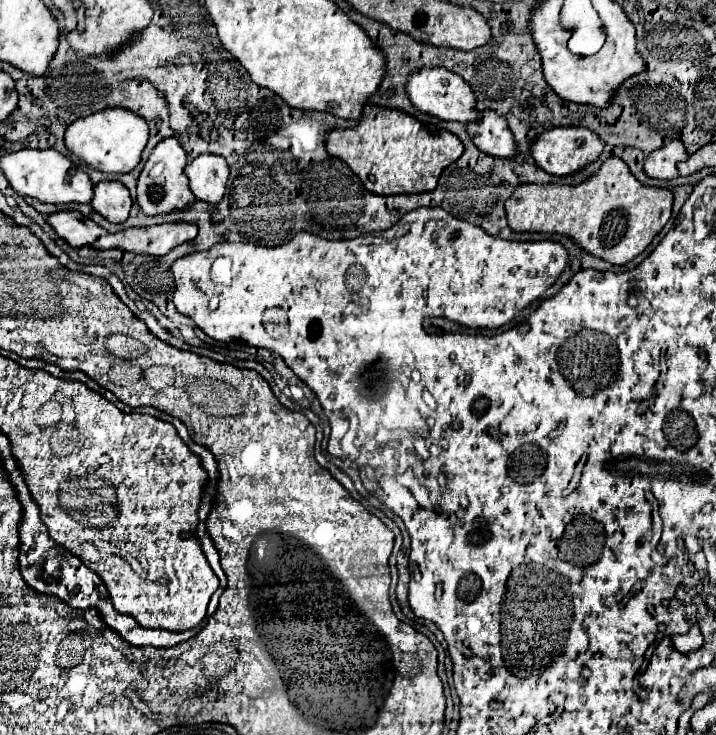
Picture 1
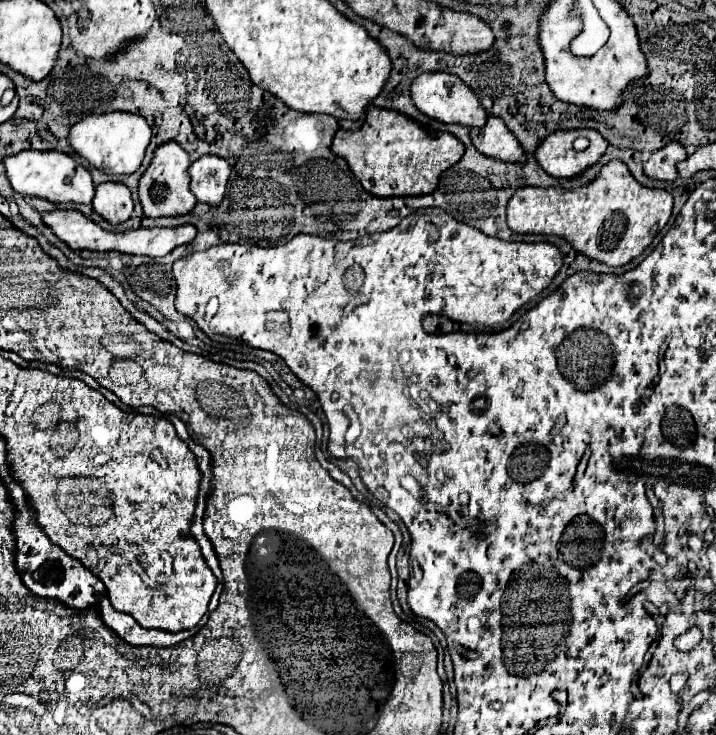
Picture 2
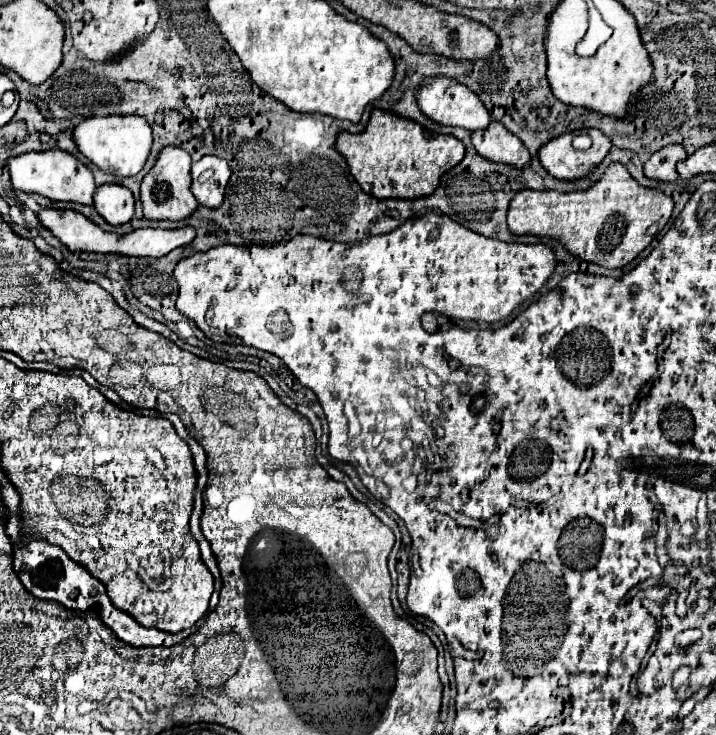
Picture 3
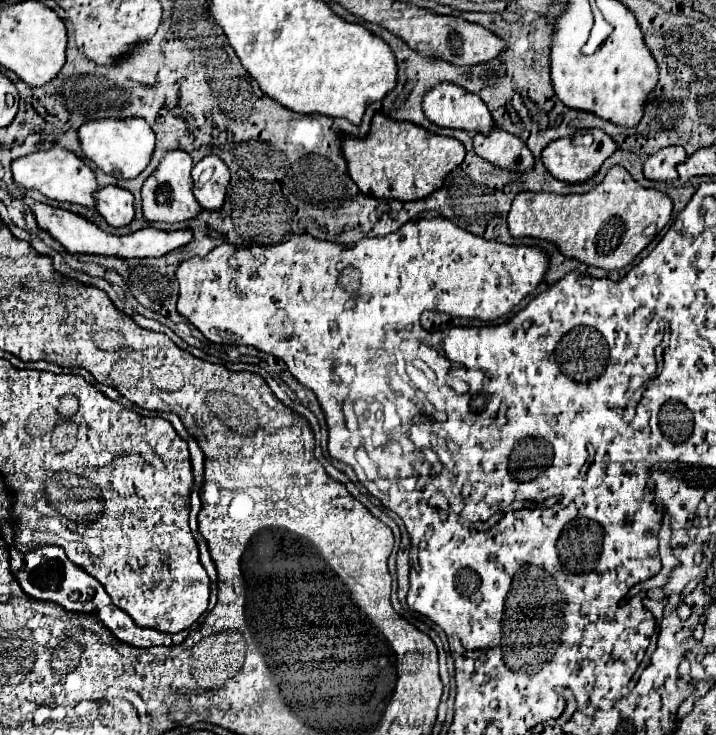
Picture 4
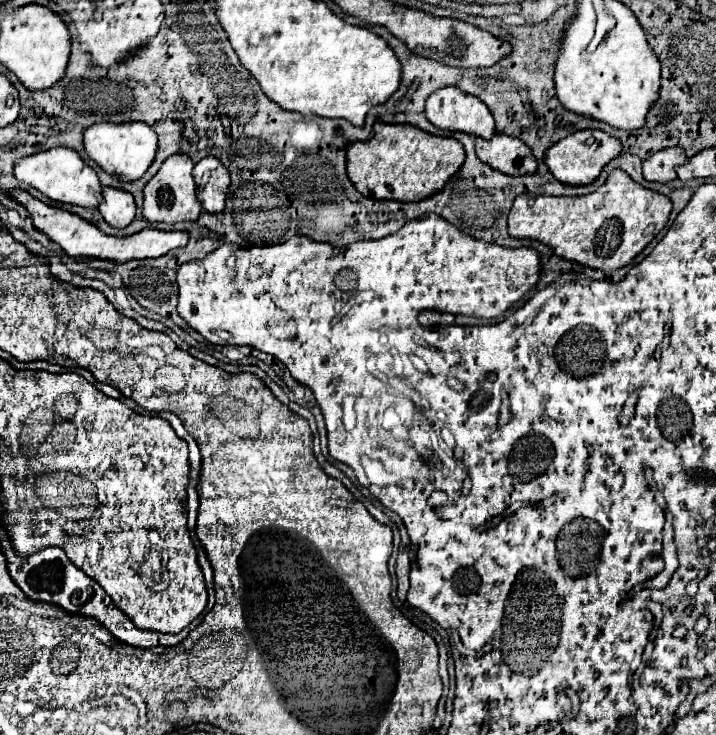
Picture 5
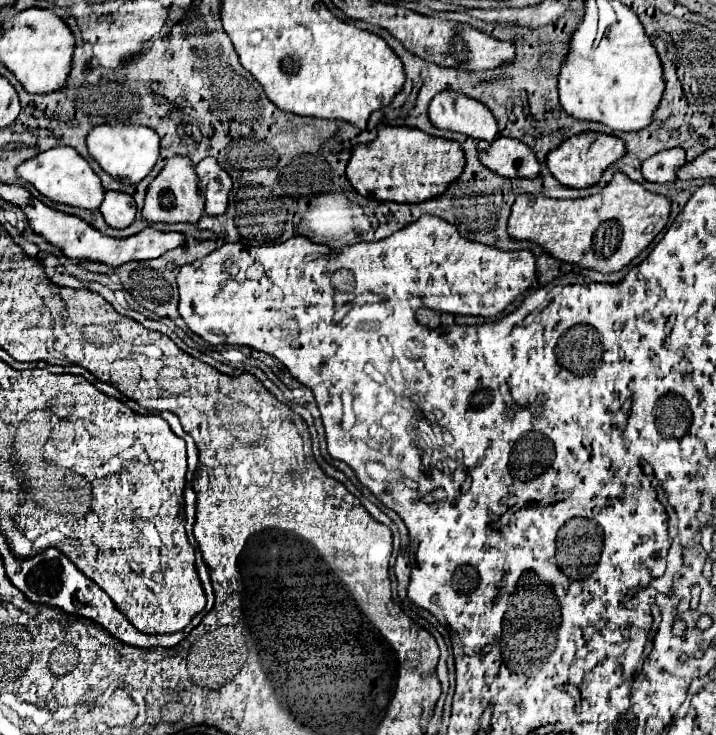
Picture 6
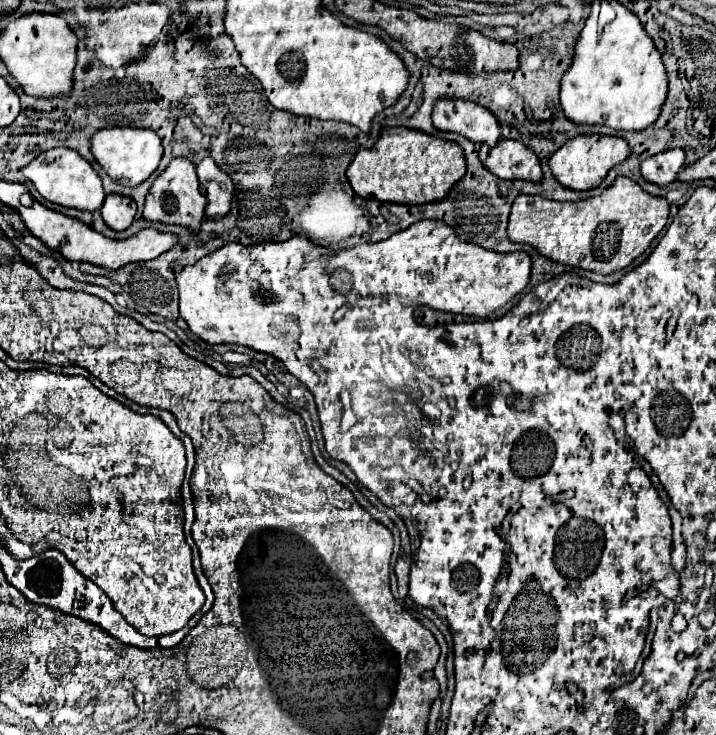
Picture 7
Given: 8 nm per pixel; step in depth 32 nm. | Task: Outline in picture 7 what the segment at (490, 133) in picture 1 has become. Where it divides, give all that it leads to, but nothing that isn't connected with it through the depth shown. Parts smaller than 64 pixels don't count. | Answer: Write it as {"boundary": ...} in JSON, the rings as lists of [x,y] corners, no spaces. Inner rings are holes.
{"boundary":[[[502,140],[496,148],[488,148],[488,156],[480,156],[486,170],[502,180],[528,180],[542,182],[542,166],[534,152],[516,142]]]}

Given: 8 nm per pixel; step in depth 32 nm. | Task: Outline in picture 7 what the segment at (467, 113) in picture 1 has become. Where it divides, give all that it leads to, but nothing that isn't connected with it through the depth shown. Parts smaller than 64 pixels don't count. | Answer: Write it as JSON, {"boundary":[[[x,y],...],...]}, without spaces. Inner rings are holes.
{"boundary":[[[438,100],[432,122],[438,130],[456,132],[470,142],[488,144],[490,148],[504,138],[498,120],[478,104],[468,104],[468,100]]]}

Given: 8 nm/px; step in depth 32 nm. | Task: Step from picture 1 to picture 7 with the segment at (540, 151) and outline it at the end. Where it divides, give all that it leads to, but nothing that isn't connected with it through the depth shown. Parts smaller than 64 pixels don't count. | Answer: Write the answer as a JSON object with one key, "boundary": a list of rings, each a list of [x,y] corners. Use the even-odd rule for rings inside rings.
{"boundary":[[[578,136],[576,140],[570,140],[564,144],[558,152],[550,156],[550,168],[556,180],[570,190],[592,190],[600,186],[600,182],[606,178],[610,168],[624,162],[632,154],[628,142],[618,136]]]}

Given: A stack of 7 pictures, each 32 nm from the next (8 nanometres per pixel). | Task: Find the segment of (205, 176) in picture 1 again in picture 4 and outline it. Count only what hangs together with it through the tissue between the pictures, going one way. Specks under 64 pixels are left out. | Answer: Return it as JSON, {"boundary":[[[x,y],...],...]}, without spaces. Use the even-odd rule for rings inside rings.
{"boundary":[[[206,156],[192,168],[194,196],[204,210],[220,210],[230,184],[230,170],[218,156]]]}

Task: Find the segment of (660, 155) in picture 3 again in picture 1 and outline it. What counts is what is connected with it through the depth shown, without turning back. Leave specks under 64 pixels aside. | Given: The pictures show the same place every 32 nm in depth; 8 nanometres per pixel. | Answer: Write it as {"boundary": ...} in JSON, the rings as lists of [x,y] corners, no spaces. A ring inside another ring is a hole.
{"boundary":[[[672,140],[672,144],[666,144],[664,148],[650,152],[648,160],[644,162],[644,172],[650,178],[672,180],[672,178],[678,178],[676,164],[686,158],[688,158],[688,154],[686,154],[684,144],[680,144],[680,140]]]}

